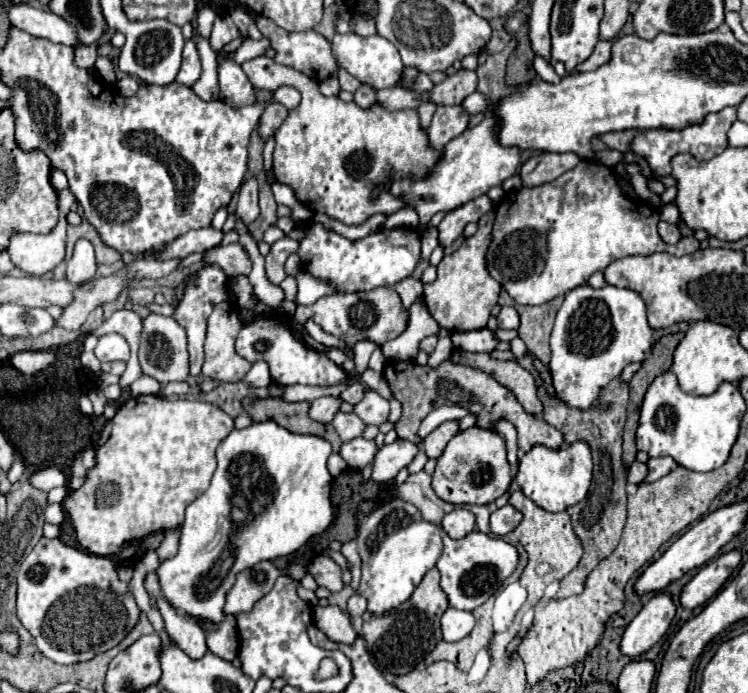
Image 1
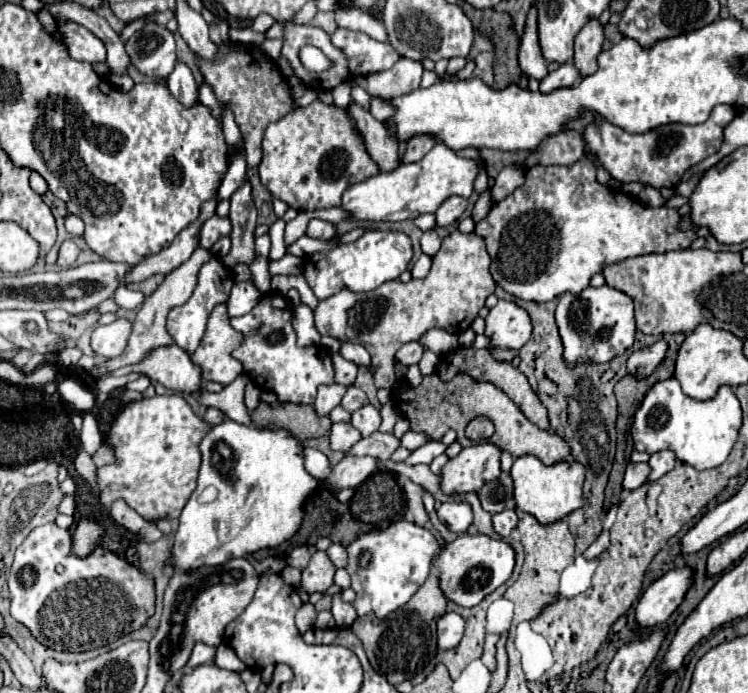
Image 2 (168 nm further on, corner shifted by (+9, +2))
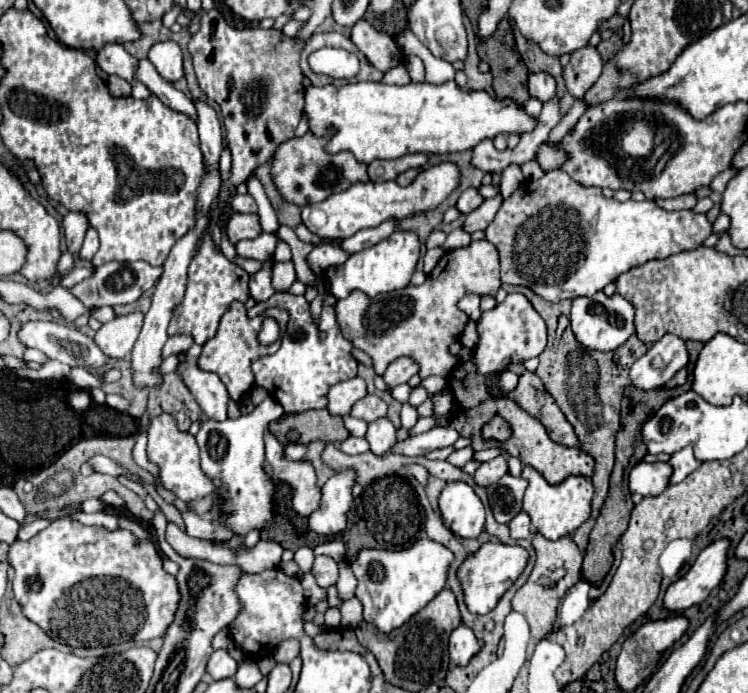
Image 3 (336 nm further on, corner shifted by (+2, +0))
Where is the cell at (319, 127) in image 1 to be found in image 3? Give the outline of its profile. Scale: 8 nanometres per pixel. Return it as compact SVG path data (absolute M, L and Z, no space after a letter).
M306 133L304 137L290 139L276 149L272 159L272 177L286 201L304 207L306 203L318 203L330 197L332 193L346 191L346 187L350 187L352 183L368 181L364 163L358 163L354 155L350 155L348 151L330 155L324 151L324 145L326 145L326 137L318 139L312 133Z

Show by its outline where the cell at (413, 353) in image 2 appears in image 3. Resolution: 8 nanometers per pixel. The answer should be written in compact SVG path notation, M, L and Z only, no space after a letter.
M402 357L402 359L396 359L394 363L390 363L390 367L384 371L382 379L390 389L394 389L396 385L406 383L416 373L418 373L418 365L412 359Z

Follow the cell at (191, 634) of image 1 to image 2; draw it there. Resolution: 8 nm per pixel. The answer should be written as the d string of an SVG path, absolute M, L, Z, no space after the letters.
M199 643L191 651L191 657L189 657L187 665L185 665L185 671L191 671L193 667L197 667L201 663L213 663L213 659L215 659L215 647L209 647L209 645Z

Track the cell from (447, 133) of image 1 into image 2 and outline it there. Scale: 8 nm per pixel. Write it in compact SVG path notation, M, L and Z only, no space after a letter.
M411 137L407 151L405 151L405 163L419 161L437 141L431 141L431 137Z

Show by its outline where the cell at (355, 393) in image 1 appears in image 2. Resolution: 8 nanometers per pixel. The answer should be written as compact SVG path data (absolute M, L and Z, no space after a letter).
M351 385L351 387L347 387L347 393L345 393L343 401L341 401L341 407L347 409L349 413L353 413L353 411L361 409L365 403L367 403L367 395L361 389Z

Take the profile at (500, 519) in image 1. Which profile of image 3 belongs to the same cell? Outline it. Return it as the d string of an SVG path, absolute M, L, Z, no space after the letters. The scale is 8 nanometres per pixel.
M522 511L518 513L510 523L510 537L512 539L530 539L530 533L532 533L532 525L530 525L530 517Z

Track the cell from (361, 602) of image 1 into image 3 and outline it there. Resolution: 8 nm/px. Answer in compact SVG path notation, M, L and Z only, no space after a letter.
M352 597L340 605L340 613L342 613L340 625L354 629L362 621L362 603L356 597Z

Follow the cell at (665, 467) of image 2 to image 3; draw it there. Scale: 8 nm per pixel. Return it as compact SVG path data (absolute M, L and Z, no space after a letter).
M684 447L682 451L678 451L670 457L670 465L674 469L674 475L672 475L670 483L682 483L690 473L694 473L698 469L700 461L694 459L692 447Z

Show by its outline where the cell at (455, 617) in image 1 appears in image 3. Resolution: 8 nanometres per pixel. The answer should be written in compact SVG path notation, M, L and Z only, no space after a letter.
M460 625L458 629L452 631L448 649L450 649L450 661L454 665L464 667L480 651L480 645L478 645L478 639L476 639L474 631L466 625Z

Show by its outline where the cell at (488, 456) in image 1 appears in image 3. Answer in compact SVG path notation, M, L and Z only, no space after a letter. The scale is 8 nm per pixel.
M496 457L492 461L486 461L480 465L480 469L474 473L474 479L478 485L492 485L496 483L504 473L508 473L508 465L506 465L506 457Z

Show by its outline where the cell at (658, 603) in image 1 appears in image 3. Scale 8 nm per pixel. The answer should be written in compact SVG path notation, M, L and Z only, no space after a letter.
M718 539L710 543L698 555L690 571L668 587L664 595L664 607L678 613L702 603L728 571L728 547L730 539Z

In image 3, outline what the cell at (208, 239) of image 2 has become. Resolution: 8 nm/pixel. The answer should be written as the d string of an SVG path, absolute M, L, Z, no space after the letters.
M234 213L228 221L228 237L232 243L240 239L256 239L260 233L262 233L262 227L256 213L254 215Z

